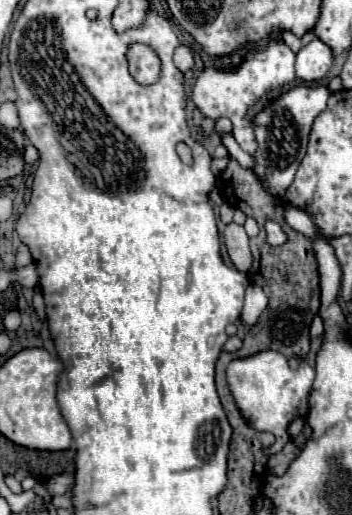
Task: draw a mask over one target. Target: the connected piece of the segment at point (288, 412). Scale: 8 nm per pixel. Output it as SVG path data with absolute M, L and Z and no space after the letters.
M262 351L246 359L234 359L226 369L226 377L230 393L250 427L256 431L268 431L276 437L276 443L264 449L266 455L276 455L290 439L288 425L294 419L308 415L308 397L314 383L312 367L302 361L300 367L292 371L286 355L278 351Z

